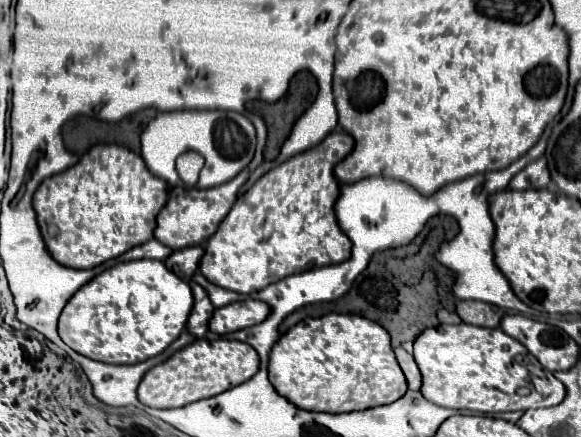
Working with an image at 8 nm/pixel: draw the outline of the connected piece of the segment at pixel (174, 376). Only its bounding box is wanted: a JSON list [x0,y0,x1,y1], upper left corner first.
[137,340,259,408]

